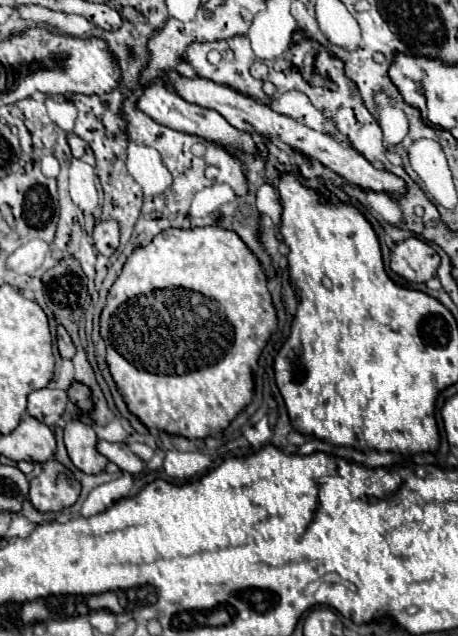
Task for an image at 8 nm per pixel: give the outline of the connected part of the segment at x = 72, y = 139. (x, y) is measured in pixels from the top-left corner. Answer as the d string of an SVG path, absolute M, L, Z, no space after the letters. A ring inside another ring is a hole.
M73 132L68 133L67 139L72 155L77 159L81 158L84 155L86 148L88 148L87 143Z

